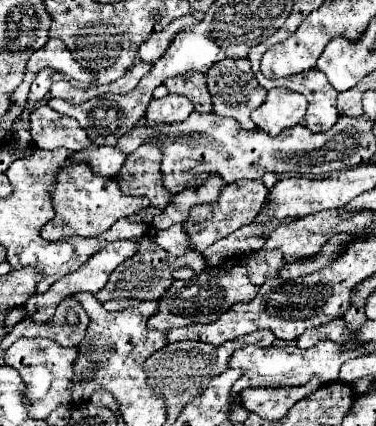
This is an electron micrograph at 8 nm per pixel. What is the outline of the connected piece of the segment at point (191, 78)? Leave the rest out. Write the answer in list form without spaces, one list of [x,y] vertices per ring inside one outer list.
[[[189,72],[189,74],[175,76],[175,78],[167,78],[165,86],[173,94],[187,96],[193,102],[195,112],[199,112],[199,114],[211,114],[213,112],[213,102],[211,102],[211,94],[207,90],[205,74]]]

